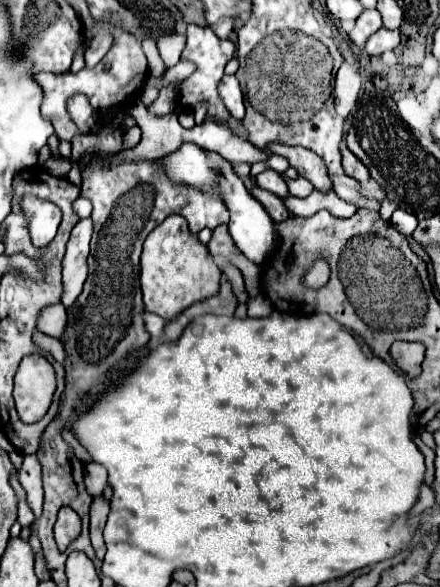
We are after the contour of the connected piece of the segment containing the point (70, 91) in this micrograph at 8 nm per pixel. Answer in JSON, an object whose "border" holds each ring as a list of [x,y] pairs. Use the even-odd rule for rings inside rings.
{"border":[[[117,33],[115,39],[113,39],[111,49],[107,51],[107,55],[93,69],[81,69],[79,73],[59,73],[59,75],[55,75],[55,73],[35,73],[35,81],[43,89],[41,113],[45,117],[53,117],[55,133],[57,133],[59,139],[71,141],[71,137],[79,133],[77,125],[71,121],[71,117],[67,113],[67,107],[65,107],[67,99],[71,95],[85,93],[89,97],[93,109],[103,115],[109,109],[115,109],[117,105],[125,105],[127,99],[137,95],[143,87],[145,73],[147,73],[147,59],[141,51],[141,43],[129,33]],[[105,65],[109,65],[111,69],[105,71]]]}

